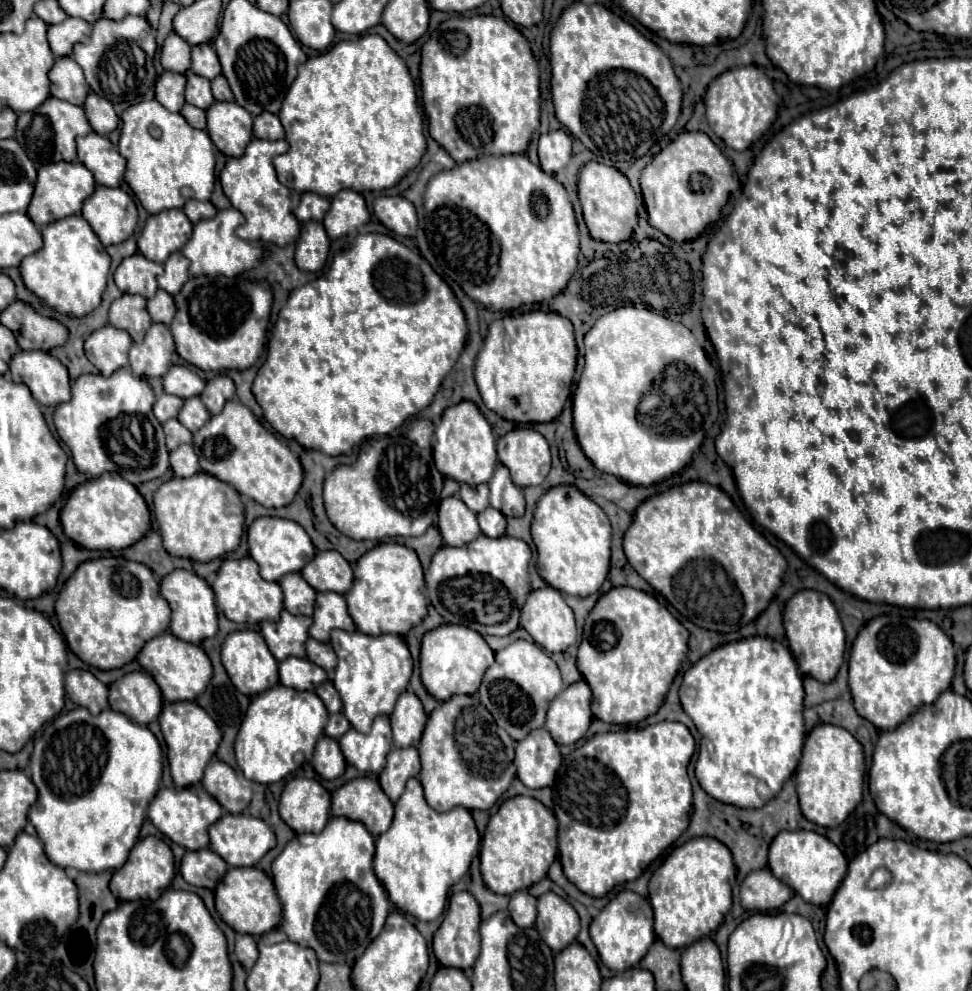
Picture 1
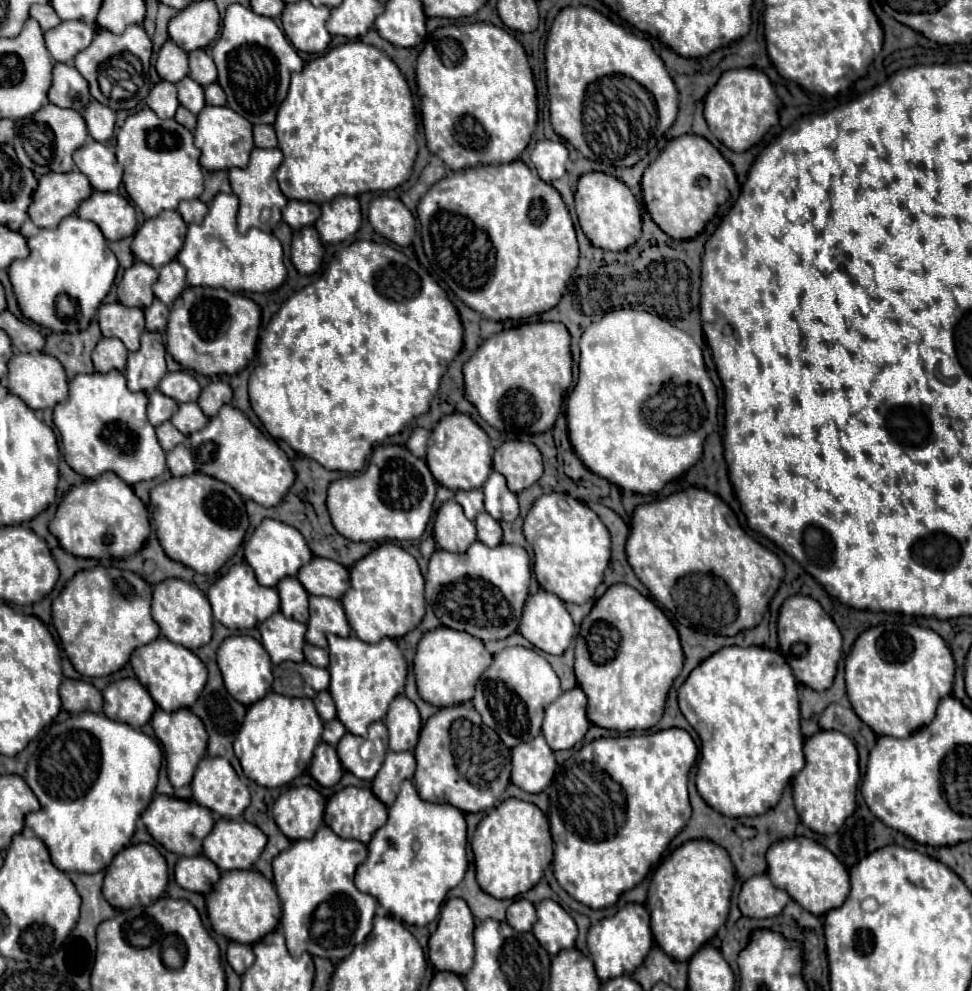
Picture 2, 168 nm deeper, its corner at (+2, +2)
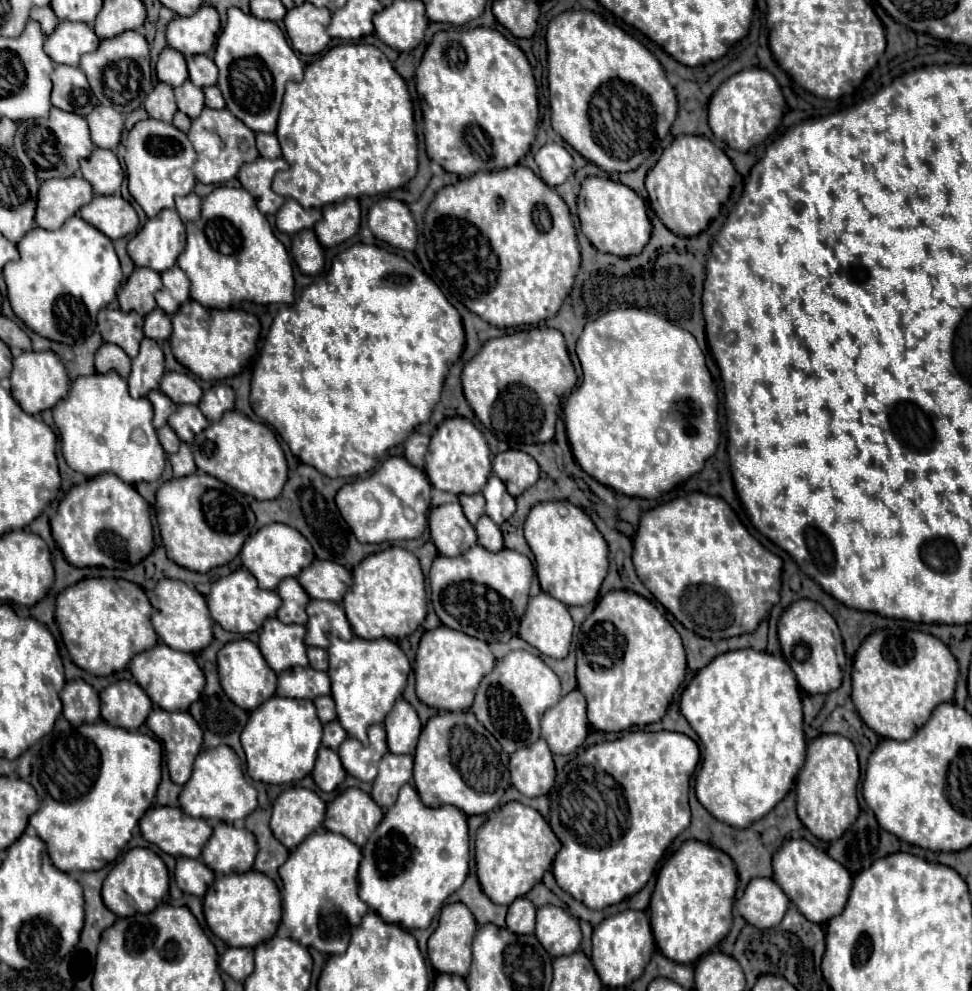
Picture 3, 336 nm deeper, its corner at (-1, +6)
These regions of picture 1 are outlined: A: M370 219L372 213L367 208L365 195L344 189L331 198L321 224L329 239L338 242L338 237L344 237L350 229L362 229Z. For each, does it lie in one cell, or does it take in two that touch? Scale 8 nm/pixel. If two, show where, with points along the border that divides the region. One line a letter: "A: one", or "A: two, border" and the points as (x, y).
A: one

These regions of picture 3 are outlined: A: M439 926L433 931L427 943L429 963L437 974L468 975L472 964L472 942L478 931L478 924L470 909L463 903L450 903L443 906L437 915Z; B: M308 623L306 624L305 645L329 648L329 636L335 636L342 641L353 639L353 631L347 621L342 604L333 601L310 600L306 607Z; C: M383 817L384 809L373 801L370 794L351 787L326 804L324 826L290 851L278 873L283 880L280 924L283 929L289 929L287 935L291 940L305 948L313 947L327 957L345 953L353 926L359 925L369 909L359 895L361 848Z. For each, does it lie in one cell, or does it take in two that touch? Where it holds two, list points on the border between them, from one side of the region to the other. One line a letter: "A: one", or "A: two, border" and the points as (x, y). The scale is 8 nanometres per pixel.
A: one
B: one
C: two, border (323, 828), (343, 834), (360, 848)

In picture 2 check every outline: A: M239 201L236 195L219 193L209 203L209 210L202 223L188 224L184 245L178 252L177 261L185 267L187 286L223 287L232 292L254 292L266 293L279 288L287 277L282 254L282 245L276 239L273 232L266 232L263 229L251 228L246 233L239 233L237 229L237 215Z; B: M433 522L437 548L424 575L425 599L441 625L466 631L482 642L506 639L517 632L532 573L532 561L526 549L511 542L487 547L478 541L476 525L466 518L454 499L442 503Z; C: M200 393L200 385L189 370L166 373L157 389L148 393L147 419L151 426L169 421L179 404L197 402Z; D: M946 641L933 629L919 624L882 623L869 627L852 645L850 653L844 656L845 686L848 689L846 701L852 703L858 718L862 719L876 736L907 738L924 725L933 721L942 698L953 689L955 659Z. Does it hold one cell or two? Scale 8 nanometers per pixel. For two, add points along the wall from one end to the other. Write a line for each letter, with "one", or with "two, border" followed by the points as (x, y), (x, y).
A: one
B: two, border (476, 540), (462, 552), (451, 552), (441, 547), (437, 548)
C: two, border (156, 389), (168, 396), (179, 403)
D: one

